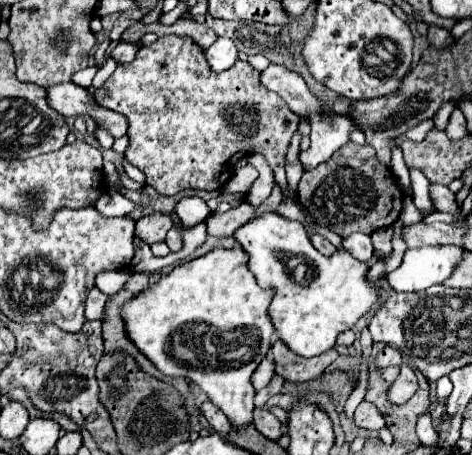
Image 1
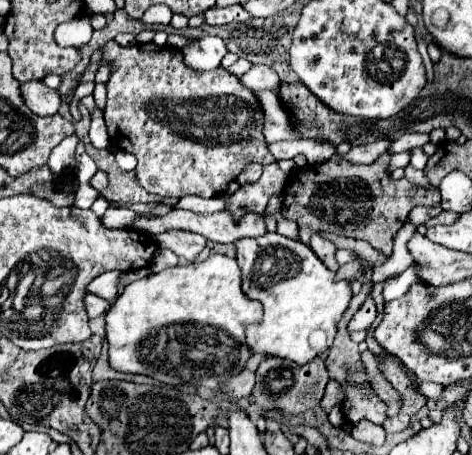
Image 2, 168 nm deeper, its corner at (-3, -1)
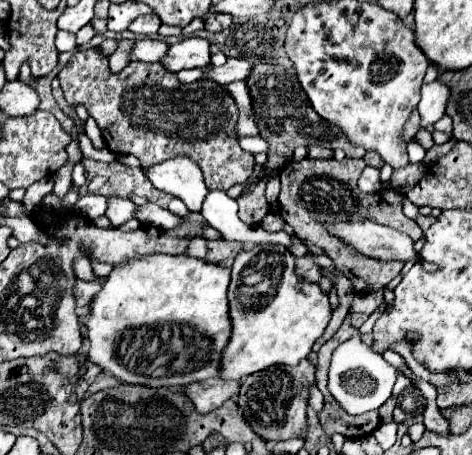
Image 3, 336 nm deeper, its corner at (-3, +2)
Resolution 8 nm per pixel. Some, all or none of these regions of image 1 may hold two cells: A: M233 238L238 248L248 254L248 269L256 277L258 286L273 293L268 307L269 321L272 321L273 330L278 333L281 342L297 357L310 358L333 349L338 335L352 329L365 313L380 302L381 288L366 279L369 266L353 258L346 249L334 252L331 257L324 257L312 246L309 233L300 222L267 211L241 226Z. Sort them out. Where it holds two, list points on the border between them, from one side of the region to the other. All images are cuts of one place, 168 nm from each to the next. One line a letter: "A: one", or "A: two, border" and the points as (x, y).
A: one

